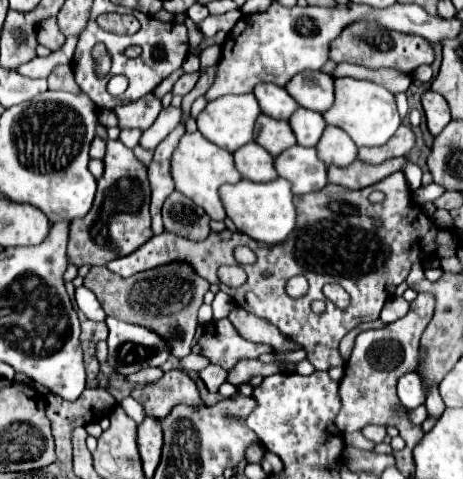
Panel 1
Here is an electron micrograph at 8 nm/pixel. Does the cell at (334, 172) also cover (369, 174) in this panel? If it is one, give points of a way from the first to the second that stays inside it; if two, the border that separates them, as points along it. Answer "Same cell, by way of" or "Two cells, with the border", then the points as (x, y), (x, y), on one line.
Same cell, by way of (352, 173)

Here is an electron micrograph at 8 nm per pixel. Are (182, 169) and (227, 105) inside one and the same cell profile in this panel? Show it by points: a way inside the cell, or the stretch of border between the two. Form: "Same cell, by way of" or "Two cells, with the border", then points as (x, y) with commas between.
Two cells, with the border (198, 130), (203, 137), (212, 141), (221, 149), (225, 149), (225, 151), (233, 154)

